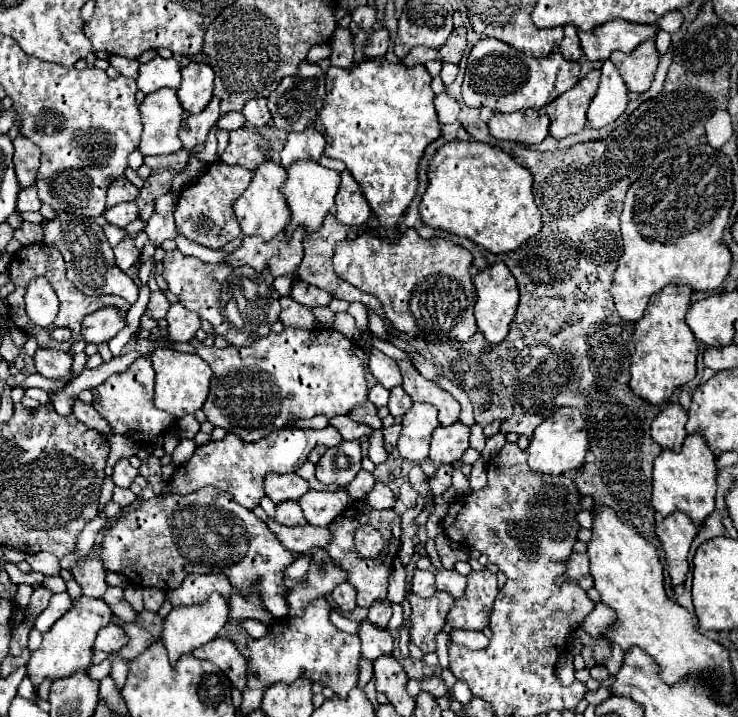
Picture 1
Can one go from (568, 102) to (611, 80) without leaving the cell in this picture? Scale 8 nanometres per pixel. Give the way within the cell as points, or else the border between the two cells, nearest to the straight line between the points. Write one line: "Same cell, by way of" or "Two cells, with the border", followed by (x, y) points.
Two cells, with the border (587, 123), (587, 111), (590, 107), (592, 98), (596, 95), (596, 92), (598, 91), (598, 86), (600, 83), (601, 69), (599, 67)

